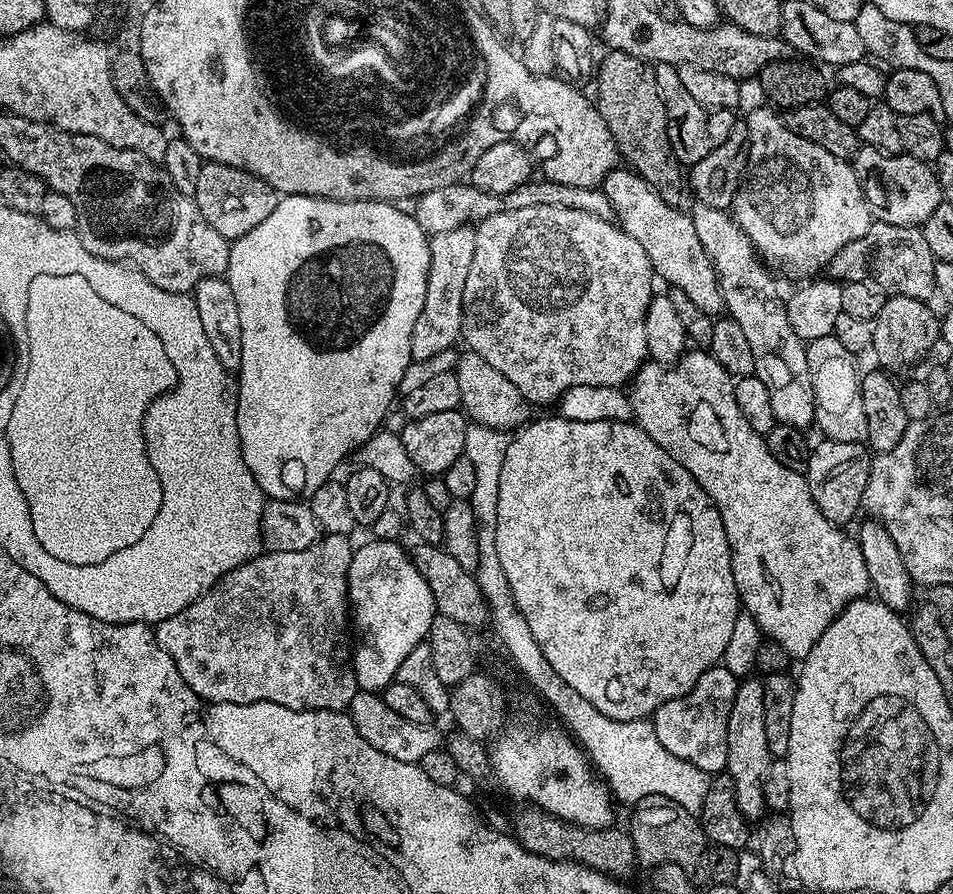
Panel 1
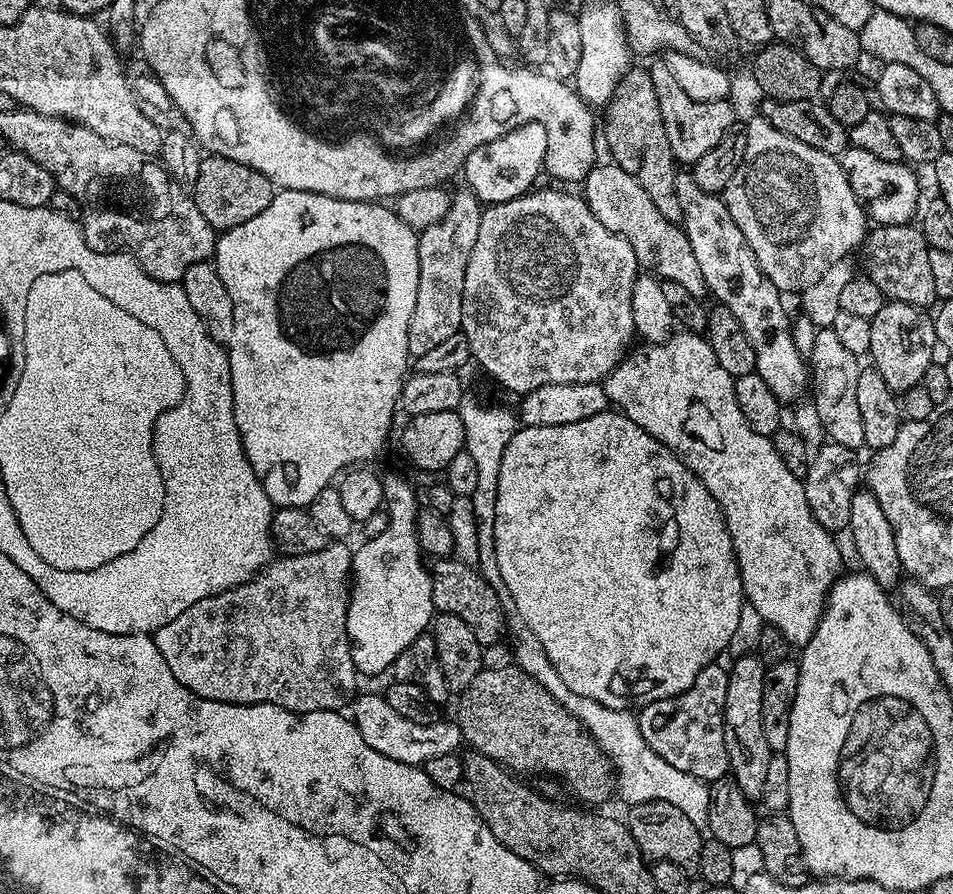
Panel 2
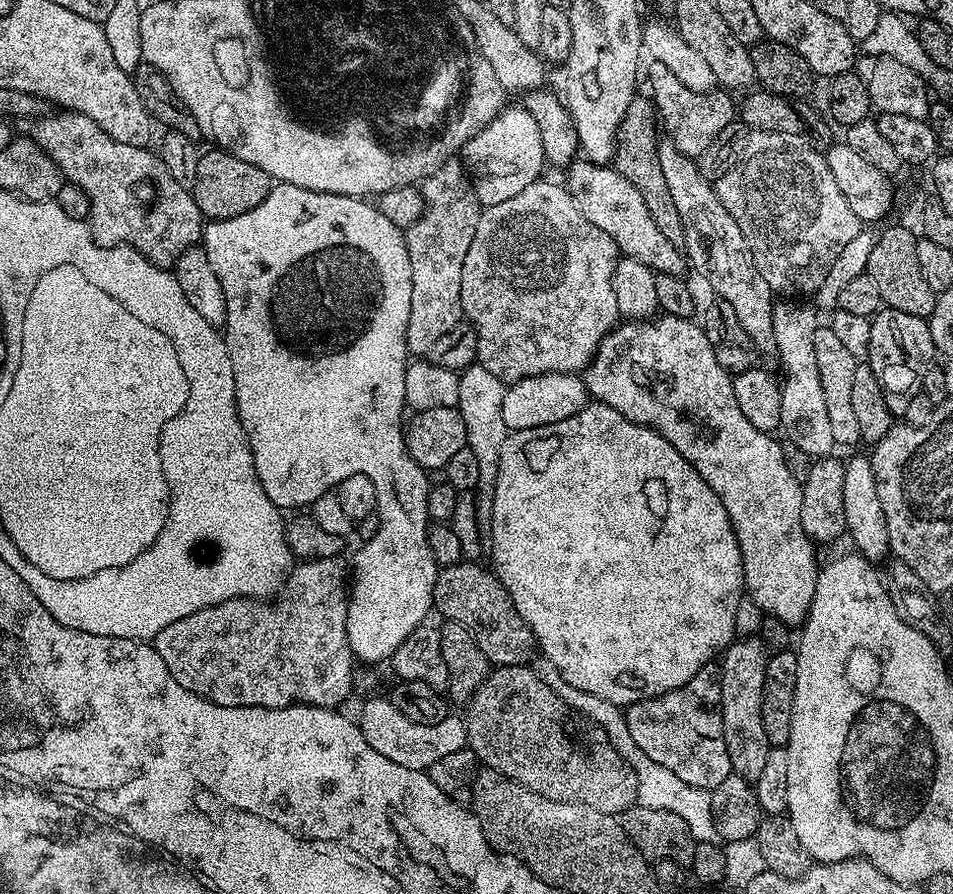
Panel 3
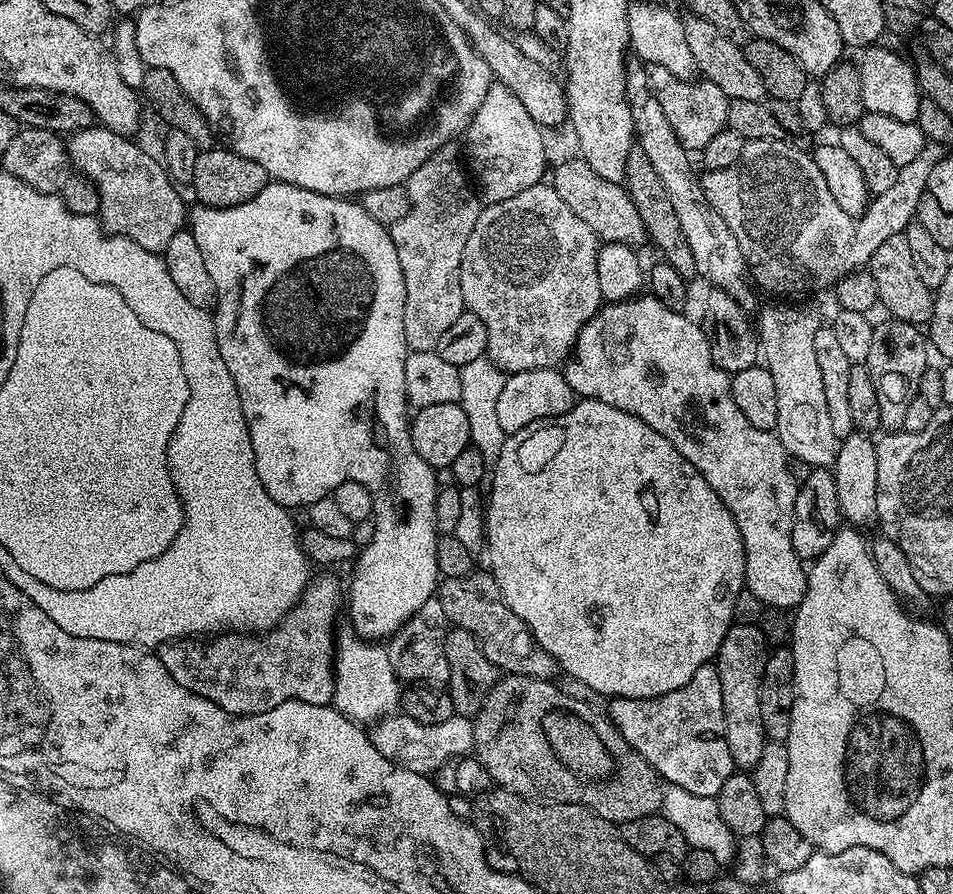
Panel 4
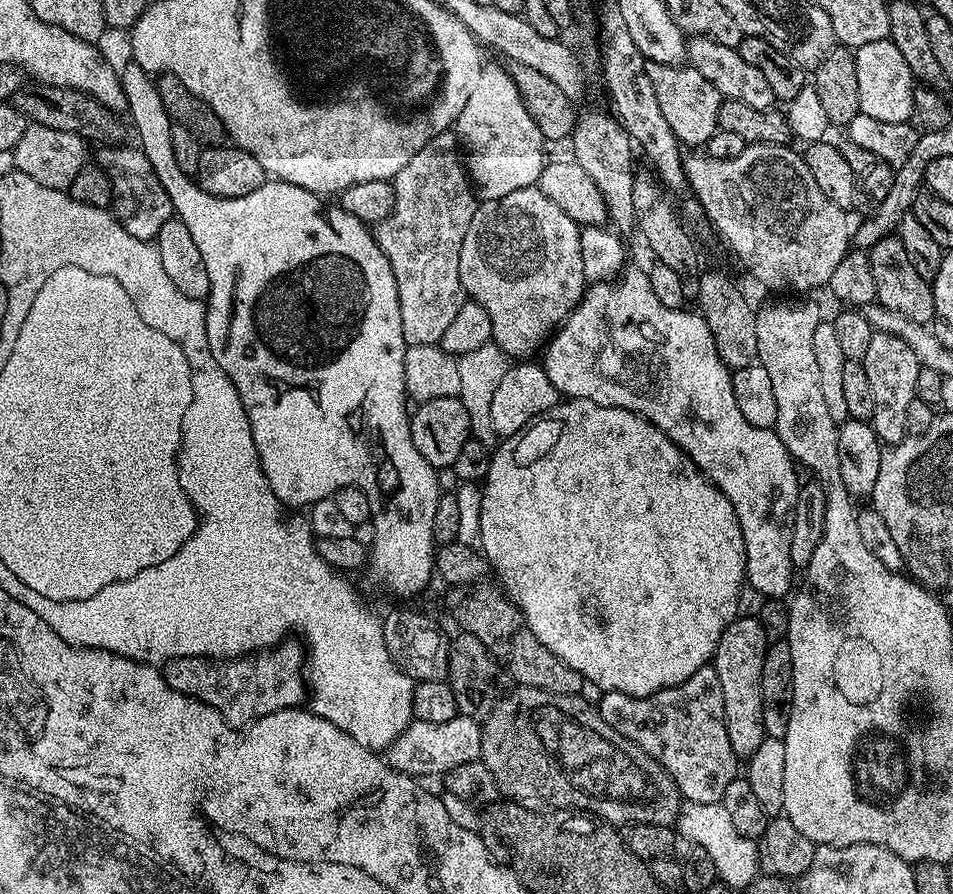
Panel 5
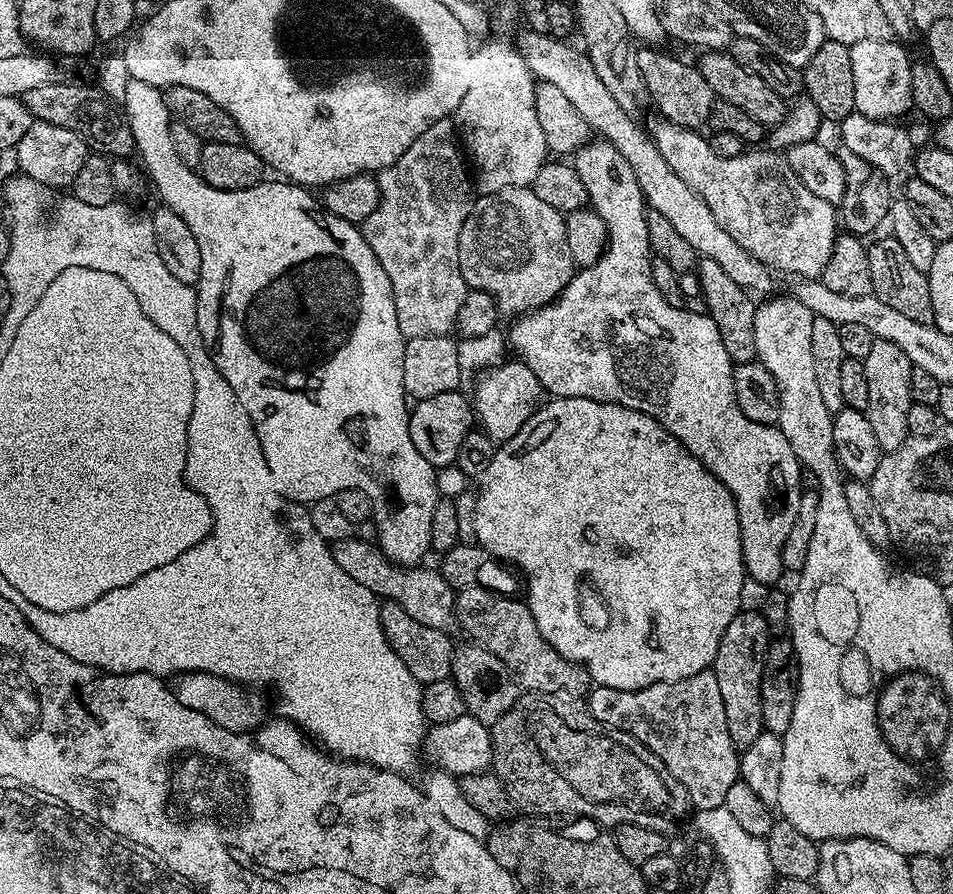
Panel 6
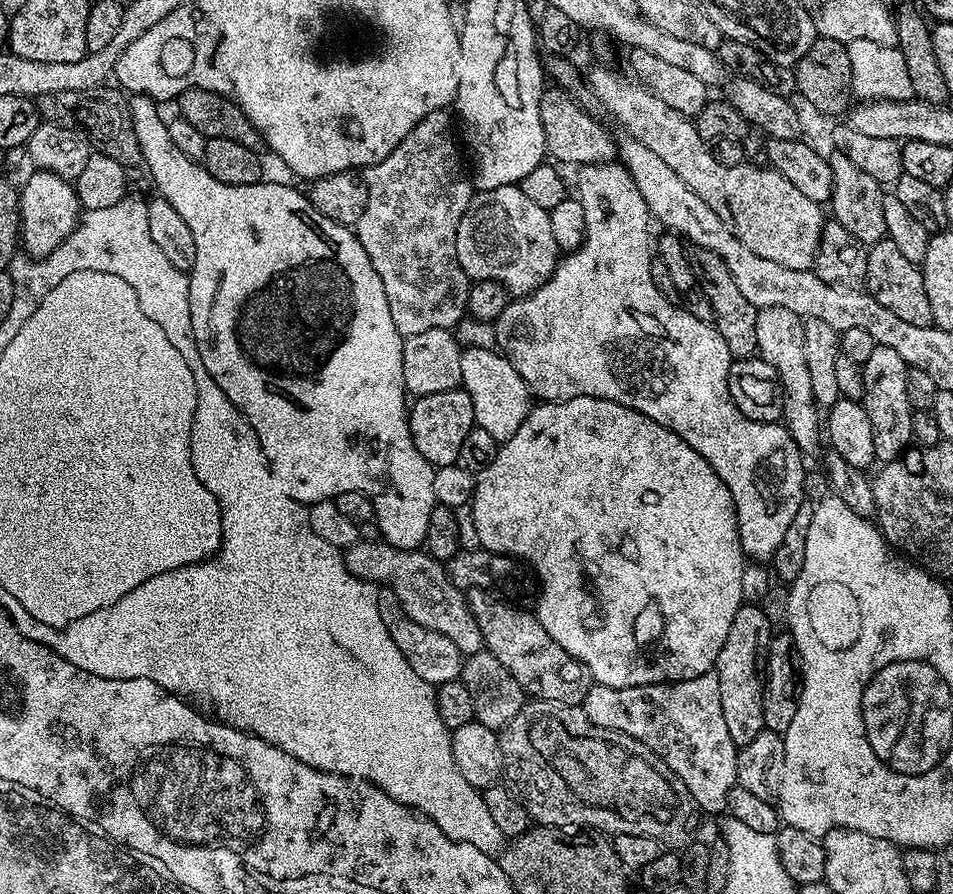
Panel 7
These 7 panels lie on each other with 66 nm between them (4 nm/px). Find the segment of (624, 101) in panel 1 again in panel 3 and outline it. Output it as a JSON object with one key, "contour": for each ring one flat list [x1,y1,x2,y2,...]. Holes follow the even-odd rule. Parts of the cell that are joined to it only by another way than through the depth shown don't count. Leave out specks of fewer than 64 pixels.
{"contour":[[633,98,626,110,626,118,622,118,616,135,614,167,618,174,622,174,622,178,626,178,626,182,633,184,638,194,642,194,642,202,646,202,646,210,650,210,650,218,654,218,658,230,662,230,662,234,666,234,670,242,680,246,684,242,682,218,674,206,674,198,670,190,666,190,666,177,662,174,661,163,658,162,659,145,658,117,651,99]]}

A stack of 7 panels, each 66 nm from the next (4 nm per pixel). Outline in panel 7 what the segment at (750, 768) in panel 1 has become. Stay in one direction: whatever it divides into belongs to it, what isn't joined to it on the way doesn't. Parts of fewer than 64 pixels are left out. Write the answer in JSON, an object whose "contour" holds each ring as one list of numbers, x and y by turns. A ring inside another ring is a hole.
{"contour":[[743,603,738,614,734,614,734,622,730,622,730,634,726,634,722,654,718,654,716,659,714,671,718,678,718,690,722,694,722,714,726,718,726,730,730,730,730,738,734,738,737,746,750,742,759,732,765,731,762,698,768,646,764,632,772,631,772,624,759,606]]}

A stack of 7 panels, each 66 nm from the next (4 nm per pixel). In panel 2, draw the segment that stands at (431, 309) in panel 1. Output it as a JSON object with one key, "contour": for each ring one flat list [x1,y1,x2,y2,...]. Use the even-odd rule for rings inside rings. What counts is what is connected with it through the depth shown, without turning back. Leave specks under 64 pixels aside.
{"contour":[[467,190,453,191,446,218,419,233,418,302,414,302,414,314,410,314,409,357,427,354,445,338,451,338,460,331,462,282,466,278,466,262,470,262,470,250,474,250,474,242,478,238,481,211,482,205,474,193]]}

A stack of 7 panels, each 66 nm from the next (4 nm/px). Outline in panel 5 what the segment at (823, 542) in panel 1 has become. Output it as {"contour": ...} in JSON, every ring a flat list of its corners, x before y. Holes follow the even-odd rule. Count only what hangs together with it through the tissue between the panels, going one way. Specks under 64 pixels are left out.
{"contour":[[632,266,625,267,618,278,613,278,607,282,593,283,585,291,578,307,552,333,547,341,542,352,542,357,544,356,542,366,546,370,550,382,554,382,557,393,574,400,589,400,590,402,598,402,602,406,625,408,634,414,645,416,651,424,658,426,658,430,662,430,662,434,669,436,695,462,696,467,716,485,719,492,726,494,730,506,734,506,734,514,738,514,738,522,742,526,742,538,746,546,746,584,755,590,760,590,767,598,787,597,794,588,794,583,792,584,794,569,790,558,790,538,792,537,792,513,796,511,796,499,801,486,796,477,797,461,792,459,792,455,786,450,786,446,780,441,780,436,775,430,750,426,750,422,746,422,746,418,742,418,742,410,738,410,738,402,734,402,732,372,724,365,722,358,718,356,718,346,714,346,714,334,710,334,710,326,706,326,703,315,697,314,695,311,693,311,694,313,688,311,684,308,662,306,662,302,658,302,658,298,654,295,654,290,650,290,647,271,643,267,641,269,632,268]]}

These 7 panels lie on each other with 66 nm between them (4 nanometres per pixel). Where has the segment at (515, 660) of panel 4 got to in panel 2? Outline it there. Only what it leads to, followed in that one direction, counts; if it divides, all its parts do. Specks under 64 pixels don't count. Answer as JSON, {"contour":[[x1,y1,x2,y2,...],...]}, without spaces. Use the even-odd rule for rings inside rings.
{"contour":[[449,558,446,560,433,559,430,564,432,578,432,606,437,613,454,614,454,618,462,618,470,630,474,630,474,638,482,646,496,644,506,636,506,621,504,607,496,588,486,582,479,567,463,564,461,560]]}

